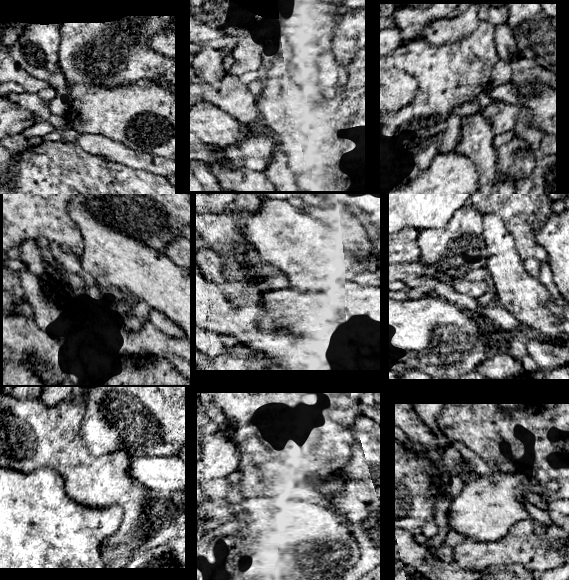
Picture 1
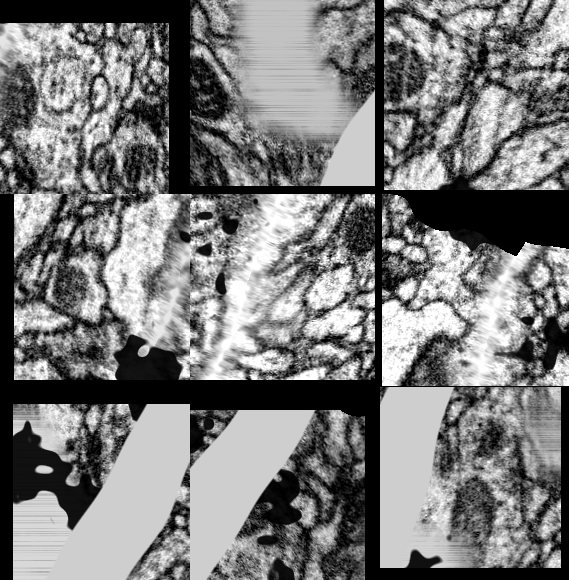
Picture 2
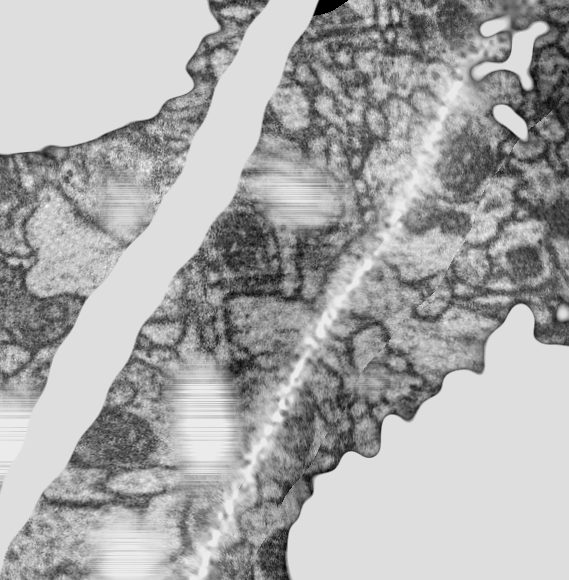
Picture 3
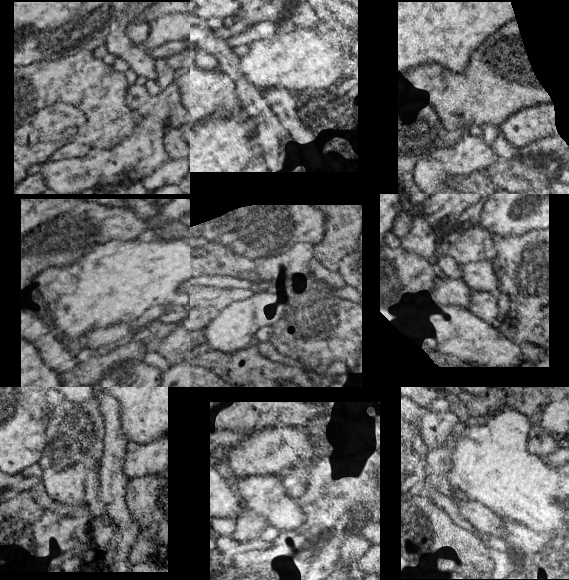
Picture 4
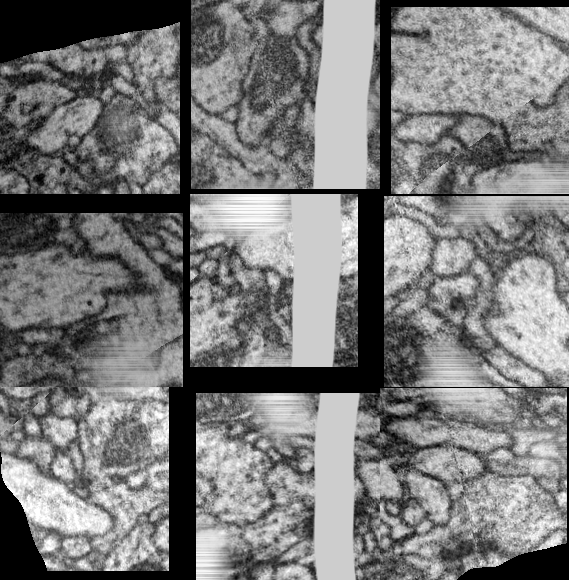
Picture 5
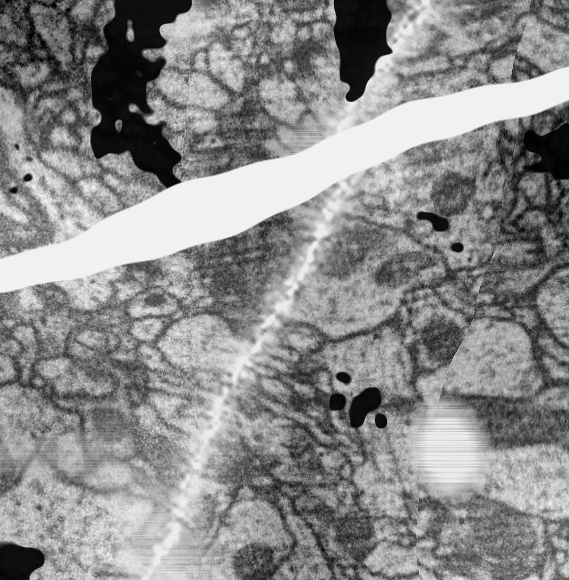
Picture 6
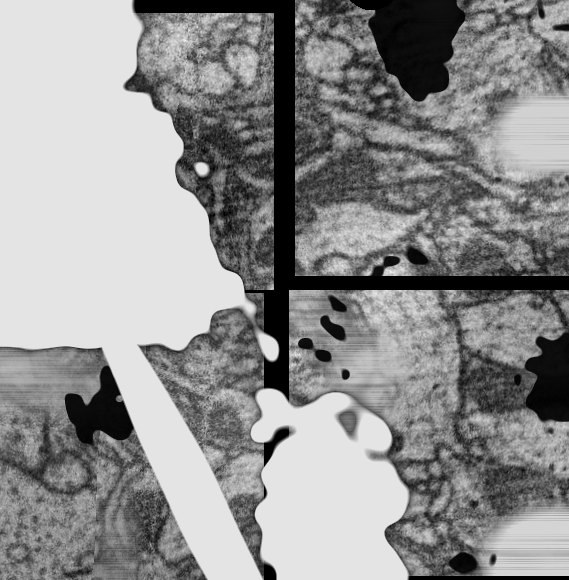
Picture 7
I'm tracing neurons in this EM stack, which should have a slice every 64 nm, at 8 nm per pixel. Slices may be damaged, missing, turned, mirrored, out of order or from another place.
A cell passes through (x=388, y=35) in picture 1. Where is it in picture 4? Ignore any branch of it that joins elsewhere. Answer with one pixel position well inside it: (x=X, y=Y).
(x=70, y=150)

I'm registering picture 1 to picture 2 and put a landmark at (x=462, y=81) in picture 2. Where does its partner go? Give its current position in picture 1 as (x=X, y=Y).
(x=262, y=357)

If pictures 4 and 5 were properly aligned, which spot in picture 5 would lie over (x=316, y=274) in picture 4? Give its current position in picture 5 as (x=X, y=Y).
(x=132, y=84)

